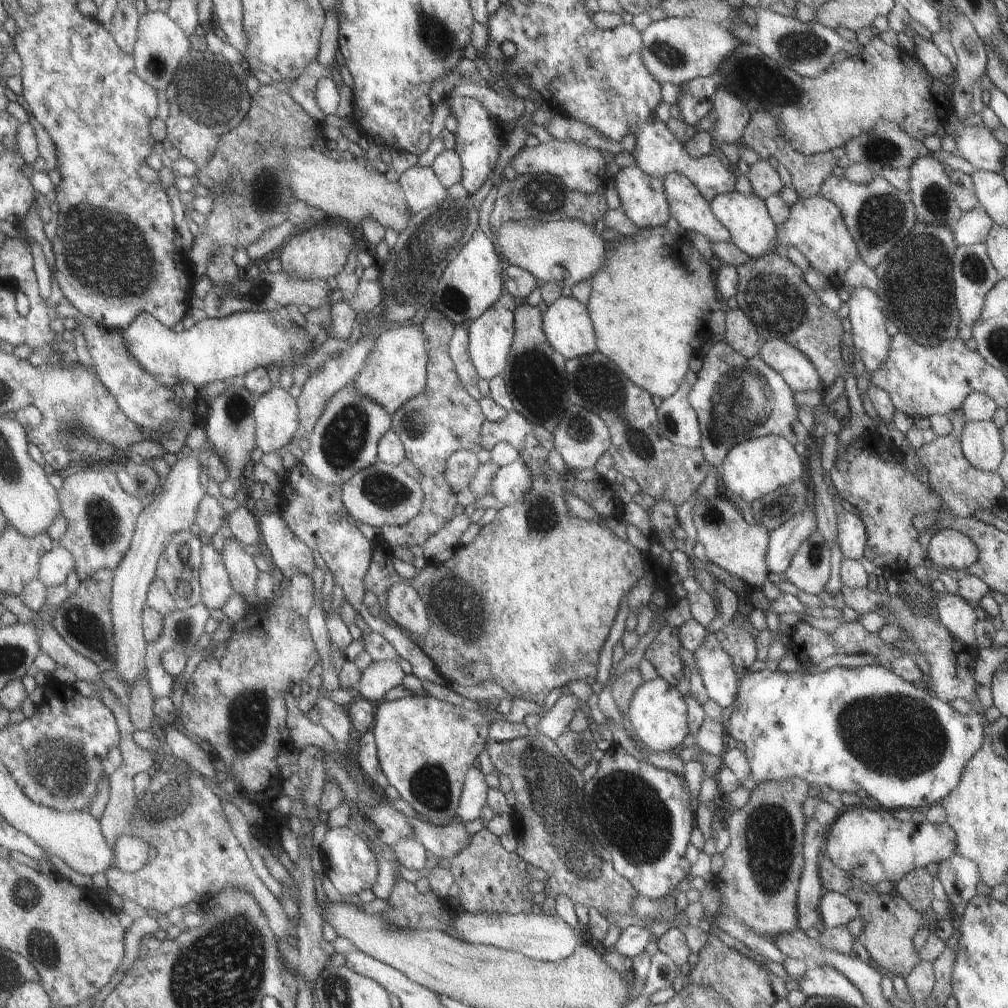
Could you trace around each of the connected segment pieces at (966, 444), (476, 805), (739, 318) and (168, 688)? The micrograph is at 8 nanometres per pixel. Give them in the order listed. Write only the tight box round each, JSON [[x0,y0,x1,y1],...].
[[960,421,1004,471],[457,768,490,823],[724,308,760,358],[146,638,174,699]]

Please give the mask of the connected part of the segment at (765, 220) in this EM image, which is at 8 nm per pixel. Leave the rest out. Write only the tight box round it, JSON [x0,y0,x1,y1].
[710,191,776,258]

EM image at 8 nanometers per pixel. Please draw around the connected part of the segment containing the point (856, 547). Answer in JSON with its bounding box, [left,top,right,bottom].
[838,511,867,560]

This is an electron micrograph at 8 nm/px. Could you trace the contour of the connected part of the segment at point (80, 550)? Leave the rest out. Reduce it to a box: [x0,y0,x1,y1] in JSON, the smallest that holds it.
[56,465,155,582]

